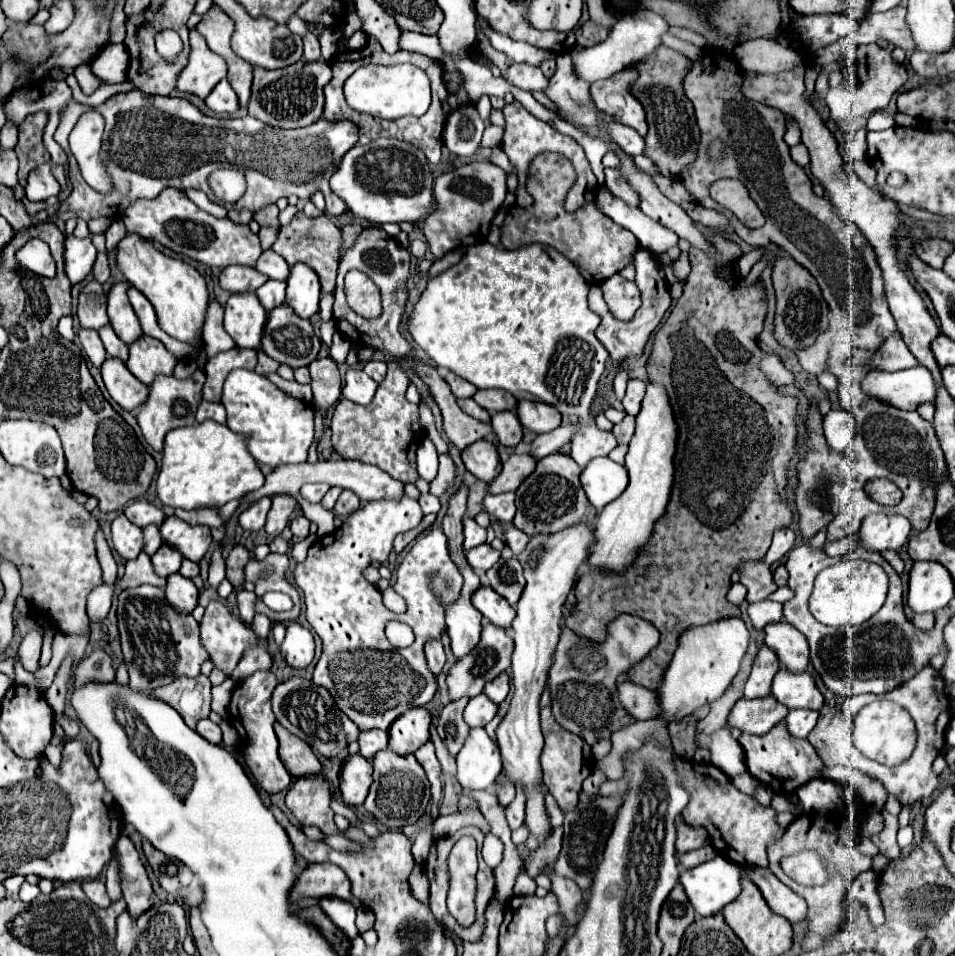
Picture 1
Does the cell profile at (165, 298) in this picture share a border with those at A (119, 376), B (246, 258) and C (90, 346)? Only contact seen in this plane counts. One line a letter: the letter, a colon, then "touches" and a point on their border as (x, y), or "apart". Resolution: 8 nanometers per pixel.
A: apart
B: touches (141, 236)
C: apart

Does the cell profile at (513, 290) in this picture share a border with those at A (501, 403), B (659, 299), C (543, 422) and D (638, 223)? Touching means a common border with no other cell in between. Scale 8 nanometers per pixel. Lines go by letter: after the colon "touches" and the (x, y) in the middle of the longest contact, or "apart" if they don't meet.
A: touches (492, 388)
B: touches (598, 324)
C: touches (544, 403)
D: apart

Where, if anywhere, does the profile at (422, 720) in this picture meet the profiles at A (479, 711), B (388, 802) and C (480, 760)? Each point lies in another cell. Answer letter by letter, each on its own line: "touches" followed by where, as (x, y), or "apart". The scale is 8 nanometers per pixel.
A: apart
B: touches (398, 753)
C: apart

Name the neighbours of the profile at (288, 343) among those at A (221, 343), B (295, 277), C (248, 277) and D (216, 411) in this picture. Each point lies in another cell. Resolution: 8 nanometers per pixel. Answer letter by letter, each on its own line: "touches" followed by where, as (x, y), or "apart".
A: apart
B: touches (294, 312)
C: apart
D: apart

